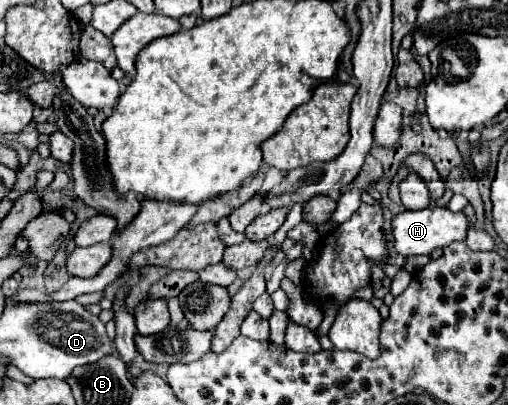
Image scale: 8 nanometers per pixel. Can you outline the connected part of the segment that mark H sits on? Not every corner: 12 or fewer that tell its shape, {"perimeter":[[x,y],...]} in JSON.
{"perimeter":[[430,206],[392,218],[402,256],[464,240],[462,212]]}

